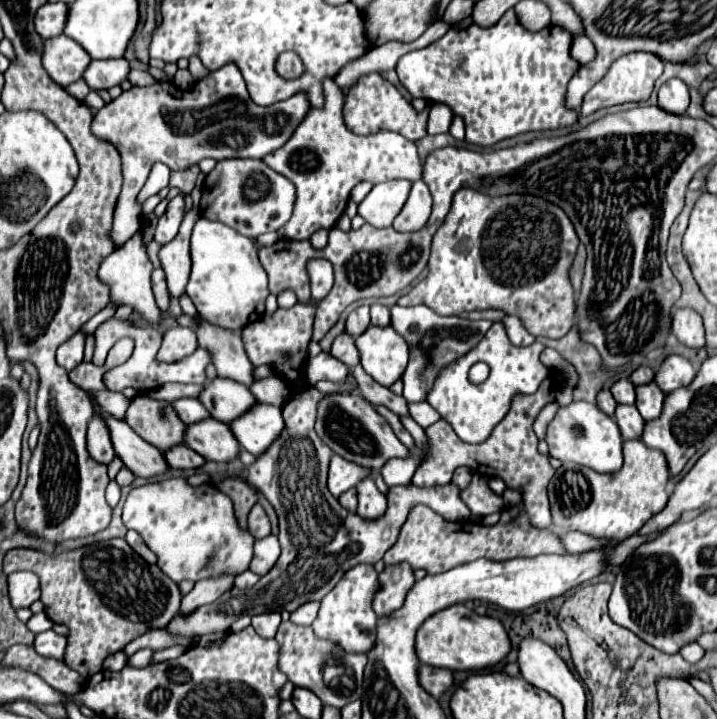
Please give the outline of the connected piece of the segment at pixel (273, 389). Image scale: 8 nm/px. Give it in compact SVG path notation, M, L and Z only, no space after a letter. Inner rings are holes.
M268 377L264 381L258 381L250 387L252 395L256 397L258 403L270 403L270 405L284 405L288 399L288 387L276 379L276 377Z

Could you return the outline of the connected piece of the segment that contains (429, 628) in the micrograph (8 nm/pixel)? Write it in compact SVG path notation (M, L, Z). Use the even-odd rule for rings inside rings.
M452 605L426 619L416 633L418 659L432 667L452 671L478 671L498 665L512 651L512 641L498 619L482 617L464 605Z

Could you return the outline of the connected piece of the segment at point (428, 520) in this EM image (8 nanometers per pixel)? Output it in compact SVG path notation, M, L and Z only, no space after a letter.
M416 505L406 523L400 529L398 541L386 551L384 563L398 565L408 563L414 571L426 569L430 575L444 573L462 563L476 561L480 557L492 561L506 561L514 557L536 557L542 553L566 553L558 535L548 533L548 529L536 529L530 525L522 507L512 507L502 511L496 525L482 525L478 521L448 521L434 513L426 505Z

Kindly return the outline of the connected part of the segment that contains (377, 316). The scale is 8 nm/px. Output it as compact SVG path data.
M372 305L370 313L372 313L372 325L378 325L378 327L388 327L390 325L390 309L388 307Z

